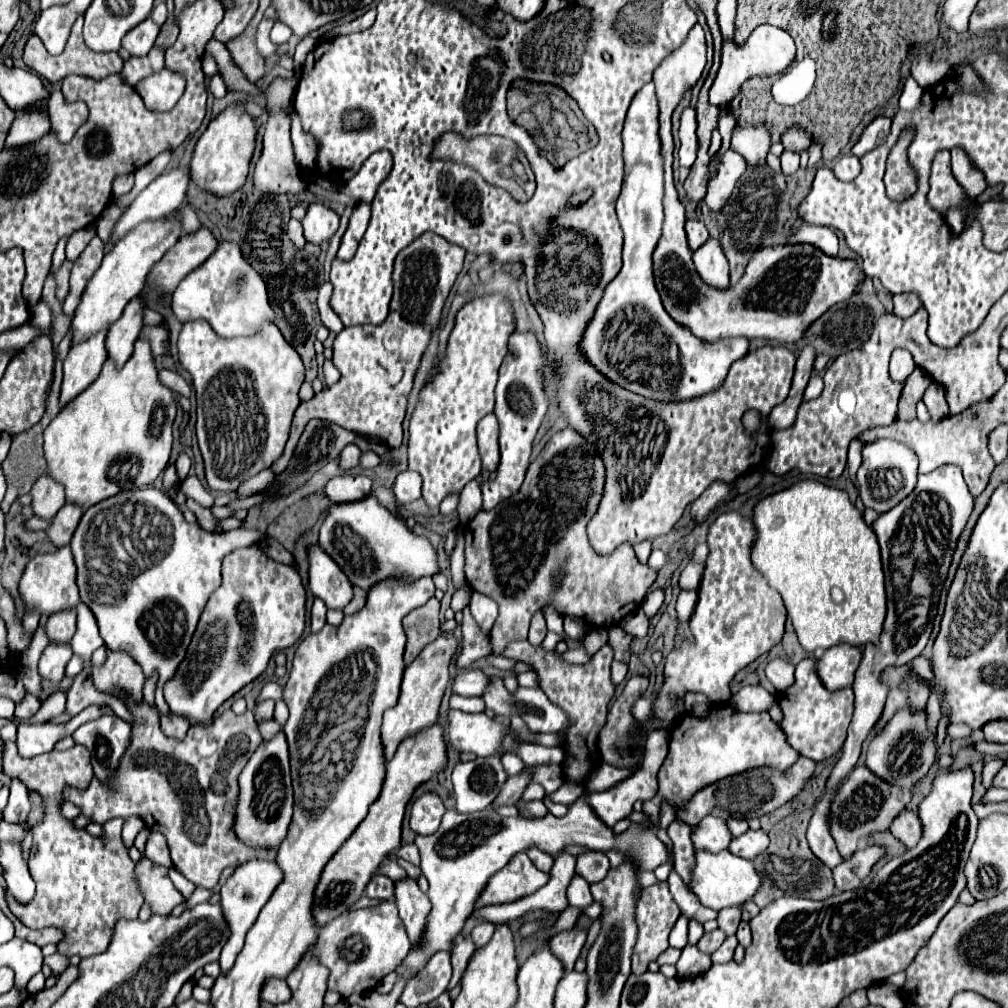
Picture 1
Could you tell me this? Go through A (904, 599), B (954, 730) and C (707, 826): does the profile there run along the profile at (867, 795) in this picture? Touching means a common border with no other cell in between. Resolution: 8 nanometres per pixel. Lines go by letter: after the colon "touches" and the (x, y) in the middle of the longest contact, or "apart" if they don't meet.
A: touches (834, 799)
B: apart
C: apart

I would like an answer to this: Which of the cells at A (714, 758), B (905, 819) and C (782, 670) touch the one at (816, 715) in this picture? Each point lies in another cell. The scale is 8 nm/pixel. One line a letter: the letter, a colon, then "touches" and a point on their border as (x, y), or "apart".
A: touches (788, 740)
B: apart
C: touches (793, 683)

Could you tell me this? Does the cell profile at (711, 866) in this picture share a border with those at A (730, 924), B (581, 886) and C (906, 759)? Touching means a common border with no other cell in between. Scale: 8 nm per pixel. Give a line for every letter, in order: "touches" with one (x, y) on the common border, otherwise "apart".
A: touches (730, 906)
B: apart
C: apart

